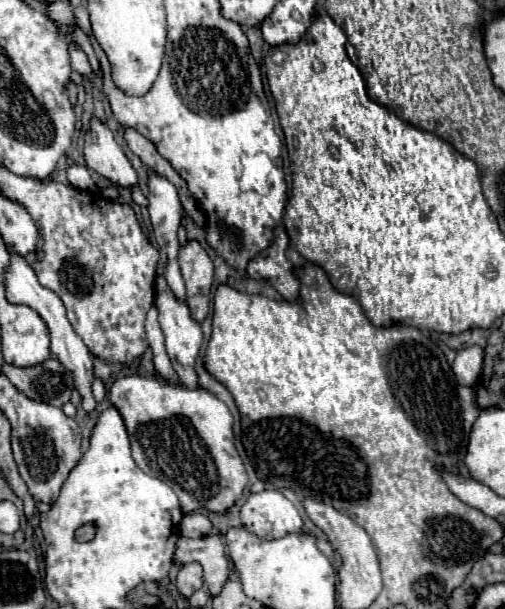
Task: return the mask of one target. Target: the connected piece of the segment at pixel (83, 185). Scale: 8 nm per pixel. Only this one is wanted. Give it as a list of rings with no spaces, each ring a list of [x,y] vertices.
[[[69,166],[67,168],[67,178],[79,190],[95,190],[95,184],[93,184],[85,166]]]

